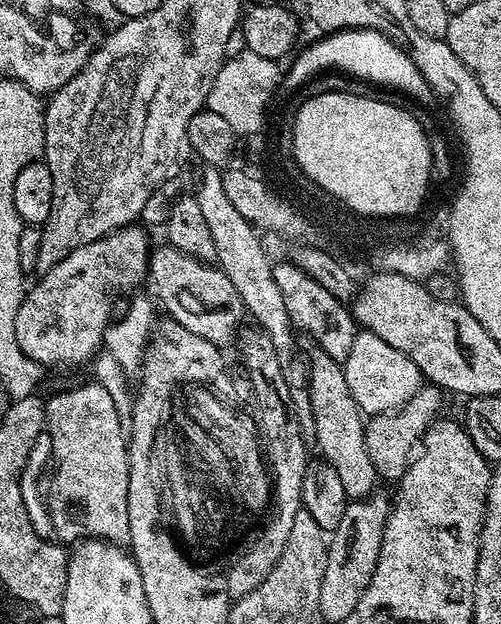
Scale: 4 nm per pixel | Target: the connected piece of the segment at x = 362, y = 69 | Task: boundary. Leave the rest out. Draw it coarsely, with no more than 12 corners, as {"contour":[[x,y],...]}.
{"contour":[[345,30],[303,48],[281,89],[327,72],[438,104],[418,66],[378,30]]}

